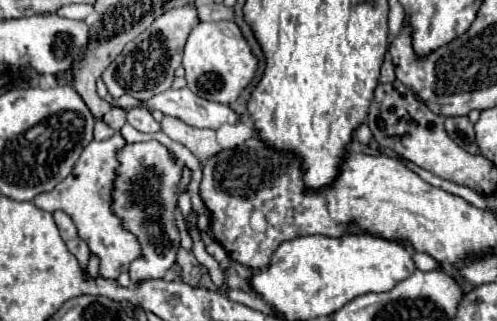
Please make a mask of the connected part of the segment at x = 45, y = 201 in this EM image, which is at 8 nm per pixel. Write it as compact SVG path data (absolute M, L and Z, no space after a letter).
M115 134L103 142L91 142L81 158L77 160L73 172L57 184L51 192L43 192L41 196L33 198L33 204L41 210L55 212L63 210L67 216L77 226L79 238L87 242L91 254L99 258L99 276L105 280L115 280L121 272L129 270L129 264L141 256L141 244L133 232L123 228L121 218L113 212L113 188L117 180L117 170L119 170L119 160L117 152L125 146L127 142L123 140L121 134Z

